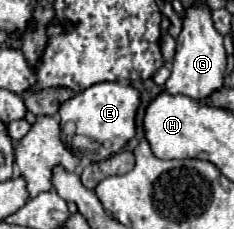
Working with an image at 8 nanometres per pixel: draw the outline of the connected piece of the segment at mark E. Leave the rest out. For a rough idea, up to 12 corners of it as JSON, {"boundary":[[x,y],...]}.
{"boundary":[[100,82],[64,102],[62,122],[118,152],[136,134],[140,92]]}

